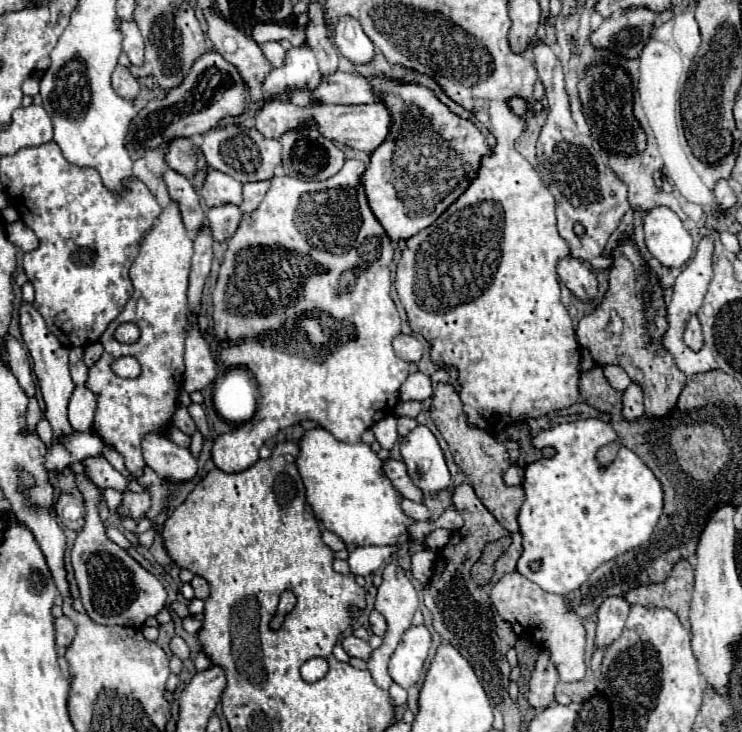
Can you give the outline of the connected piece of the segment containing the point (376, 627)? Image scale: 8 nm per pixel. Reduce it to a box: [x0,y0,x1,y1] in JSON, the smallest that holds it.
[370,611,386,637]

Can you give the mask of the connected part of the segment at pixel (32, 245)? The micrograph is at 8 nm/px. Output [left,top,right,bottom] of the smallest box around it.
[6,221,38,251]

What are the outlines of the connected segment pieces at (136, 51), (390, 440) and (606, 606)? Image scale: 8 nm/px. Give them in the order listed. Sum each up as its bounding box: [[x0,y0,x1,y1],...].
[[118,19,144,67],[372,415,398,449],[596,595,630,647]]

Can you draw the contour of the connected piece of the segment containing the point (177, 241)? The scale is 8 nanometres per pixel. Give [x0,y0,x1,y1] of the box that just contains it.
[86,201,192,475]

